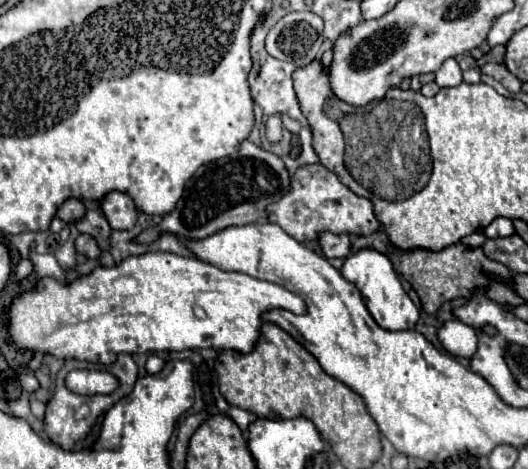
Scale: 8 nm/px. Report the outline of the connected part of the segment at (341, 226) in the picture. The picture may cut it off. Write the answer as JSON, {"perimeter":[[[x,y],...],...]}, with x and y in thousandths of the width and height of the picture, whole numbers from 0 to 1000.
{"perimeter":[[[610,350],[572,354],[561,371],[553,371],[553,405],[538,414],[527,431],[508,439],[508,469],[523,473],[564,516],[598,512],[598,503],[614,490],[633,499],[663,495],[663,499],[705,499],[720,490],[720,469],[708,461],[705,431],[670,414],[659,397],[652,397],[633,367],[614,358]]]}

